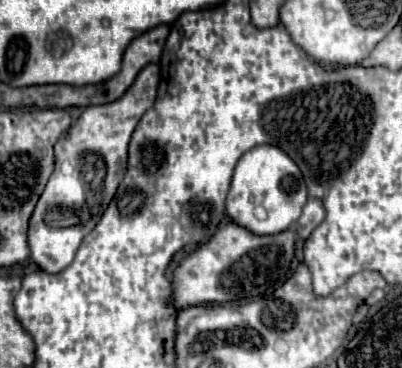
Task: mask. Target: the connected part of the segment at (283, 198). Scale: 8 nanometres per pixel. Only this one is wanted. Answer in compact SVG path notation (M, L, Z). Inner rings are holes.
M264 144L248 150L238 160L226 198L226 216L252 234L278 234L298 220L306 200L308 190L302 180L300 168L280 148ZM258 206L266 210L266 220L258 220L254 216L254 208Z

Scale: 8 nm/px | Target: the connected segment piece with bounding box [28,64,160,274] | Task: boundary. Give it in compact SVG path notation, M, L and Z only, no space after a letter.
M158 64L144 66L122 98L102 106L88 106L76 124L56 142L54 172L28 224L30 256L48 274L64 270L74 260L82 238L98 224L110 204L126 172L130 136L142 114L154 106L158 74Z

